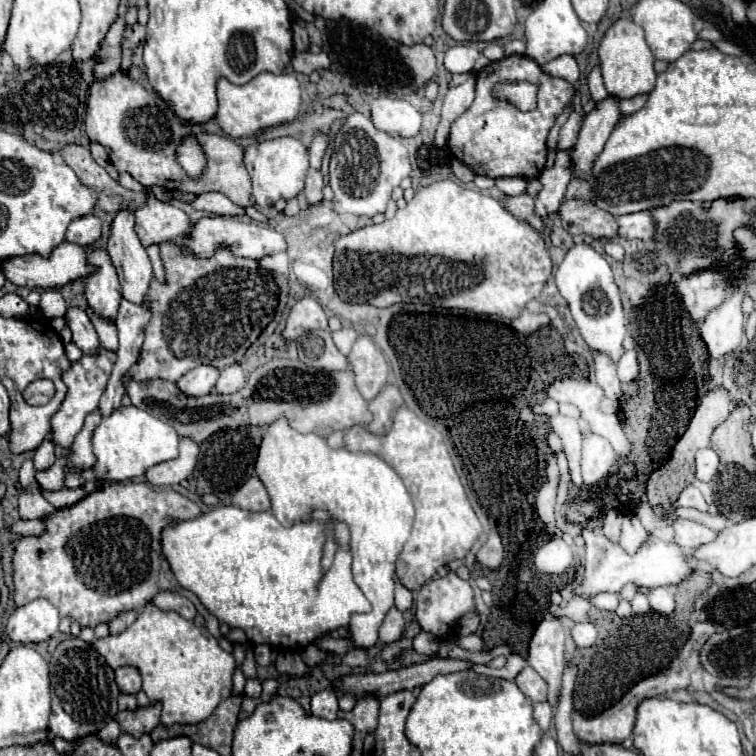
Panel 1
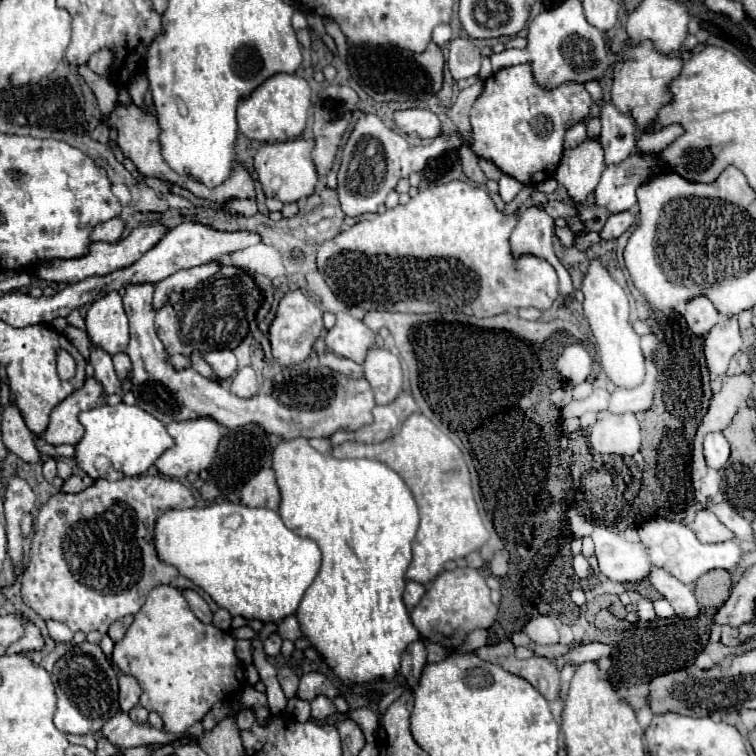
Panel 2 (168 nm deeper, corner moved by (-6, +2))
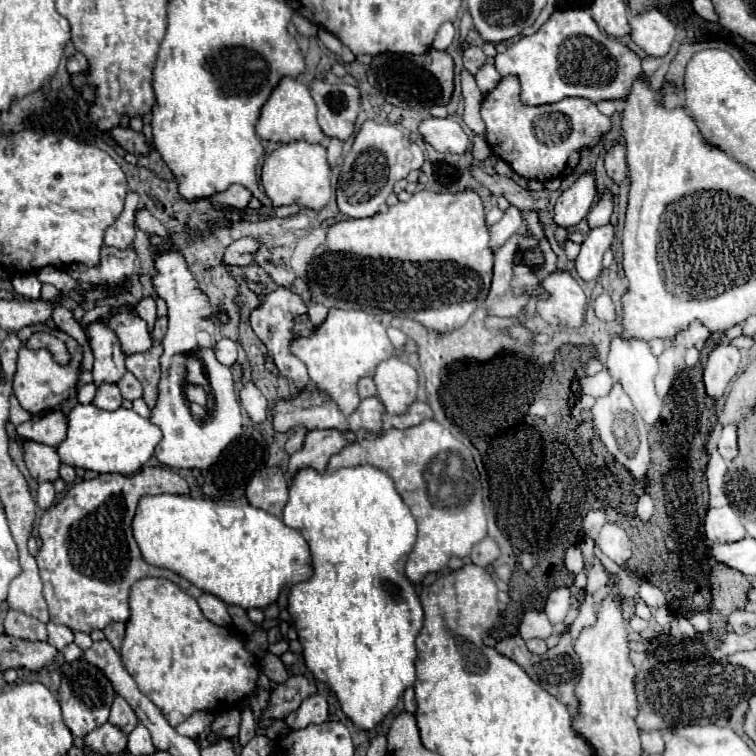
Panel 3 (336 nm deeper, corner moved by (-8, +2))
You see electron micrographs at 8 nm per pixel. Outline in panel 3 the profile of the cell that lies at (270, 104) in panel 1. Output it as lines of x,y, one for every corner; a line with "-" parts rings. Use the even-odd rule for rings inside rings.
282,78
268,102
262,108
256,132
262,140
268,142
294,142
294,140
306,140
310,144
320,144
326,140
324,132
320,132
320,126
316,122
316,104
310,96
308,86
300,84
294,78

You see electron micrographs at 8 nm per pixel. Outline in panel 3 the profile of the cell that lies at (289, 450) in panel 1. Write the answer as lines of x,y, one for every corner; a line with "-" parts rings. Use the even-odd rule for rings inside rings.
374,466
342,468
342,470
336,470
332,474
318,474
312,468
300,470
292,478
290,498
288,498
288,504
284,506
284,518
282,520
288,528
296,528
304,536
304,540
308,542
308,548
310,548
310,558
312,558
312,576
304,582
294,584
290,588
290,596
288,596
288,612
294,620
298,640
304,648
306,668
312,672
312,676
316,680
328,684
328,688
332,690
332,694
340,702
342,712
352,720
352,724
358,730
372,730
384,720
386,714
390,714
396,708
400,696
404,694
406,688
410,688
414,684
414,678
416,678
416,672
414,672
414,660
416,660
414,640
416,640
416,636
422,628
422,606
420,606
420,600
418,600
414,586
404,578
404,572
400,572
400,570
404,570
408,554
410,554
410,550
414,548
414,542
416,542
416,520
410,514
408,506
402,502
400,494
396,492
392,478
386,472
382,472
380,468
374,468

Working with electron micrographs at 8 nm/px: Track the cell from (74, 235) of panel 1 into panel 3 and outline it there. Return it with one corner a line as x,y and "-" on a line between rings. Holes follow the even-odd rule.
128,192
126,196
126,204
124,204
124,212
120,214
120,218
106,230
104,236
104,244
106,246
114,246
118,250
126,250
132,246
136,228
134,228
134,212
138,208
138,192

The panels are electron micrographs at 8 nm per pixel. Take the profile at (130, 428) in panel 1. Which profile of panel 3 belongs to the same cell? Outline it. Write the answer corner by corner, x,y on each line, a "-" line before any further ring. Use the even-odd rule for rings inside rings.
78,402
74,408
66,412
66,420
68,420
66,438
56,448
62,464
94,472
134,474
148,462
156,444
162,438
158,426
154,426
148,418
138,416
134,410
126,408
106,412
96,408
94,404

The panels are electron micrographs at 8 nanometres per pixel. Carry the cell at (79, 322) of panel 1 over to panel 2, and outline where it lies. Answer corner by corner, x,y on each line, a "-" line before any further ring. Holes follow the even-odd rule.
90,344
90,362
94,366
96,378
104,384
104,396
120,392
120,380
116,376
112,358
106,356
106,352
102,352
102,348
94,348
94,344

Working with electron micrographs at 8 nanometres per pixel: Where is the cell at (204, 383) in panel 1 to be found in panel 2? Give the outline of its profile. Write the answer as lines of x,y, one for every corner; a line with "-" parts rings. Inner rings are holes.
232,350
206,352
204,360
210,364
210,368
214,368
216,382
224,382
226,378
230,378
236,372
236,356

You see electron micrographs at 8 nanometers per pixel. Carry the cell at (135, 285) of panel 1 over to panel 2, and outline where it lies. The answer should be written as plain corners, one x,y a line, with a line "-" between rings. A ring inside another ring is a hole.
130,284
130,288
124,288
124,310
126,310
128,320
130,320
130,344
128,344
126,354
132,360
132,372
134,372
132,374
132,394
136,396
138,406
144,412
150,412
152,416
156,416
164,424
194,420
194,418
202,418
202,416
222,424
224,428
240,428
240,426
246,426
246,424
258,424
268,434
276,434
276,436
282,436
286,440
298,438
298,436
328,438
338,430
352,430
354,432
354,430
358,430
366,424
372,424
372,408
374,408
376,402
374,402
374,394
372,394
368,380
366,378
354,380
354,378
340,374
340,372
334,372
326,366
298,364
294,368
282,368
282,372
278,372
274,378
264,380
260,384
258,394
254,394
252,398
238,398
238,396
230,394
224,386
210,382
204,376
198,376
198,372
194,372
194,368
174,370
166,362
164,346
158,340
156,330
154,330
152,292
154,292
152,284

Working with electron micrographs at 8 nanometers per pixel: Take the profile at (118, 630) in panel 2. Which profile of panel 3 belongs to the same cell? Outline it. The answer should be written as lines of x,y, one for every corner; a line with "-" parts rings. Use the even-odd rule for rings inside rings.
114,622
108,628
104,628
106,640
114,646
114,650
120,650
120,644
124,640
124,630
126,630
126,624
124,622

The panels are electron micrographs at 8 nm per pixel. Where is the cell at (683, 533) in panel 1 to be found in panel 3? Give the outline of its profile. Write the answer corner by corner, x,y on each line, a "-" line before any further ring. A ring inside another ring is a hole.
724,506
724,510
716,508
716,510
710,510
706,514
706,522
704,522
706,536
712,542
730,544
730,542
736,542
736,540
746,538
746,530
744,530
742,522
734,514
734,510
728,512
728,508
730,506

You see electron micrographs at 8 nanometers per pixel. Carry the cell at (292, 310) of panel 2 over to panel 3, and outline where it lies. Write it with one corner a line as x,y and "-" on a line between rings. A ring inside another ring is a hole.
276,288
274,292
266,294
266,298
252,310
250,314
250,326
254,330
254,334
264,342
264,346
268,348
270,356
274,358
280,374
288,380
292,380
294,384
294,392
300,392
304,390
304,386
310,384
310,378
308,378
308,372
306,372
306,366
302,360
298,360
288,348
290,348
290,342
294,338
292,334
292,328
294,328
294,316
296,314
304,314
306,312
306,306
302,302
300,296
292,294
288,288

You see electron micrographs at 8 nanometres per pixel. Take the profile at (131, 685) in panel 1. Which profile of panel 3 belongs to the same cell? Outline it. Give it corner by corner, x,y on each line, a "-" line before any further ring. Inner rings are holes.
116,696
116,700
112,702
112,708
110,708
110,718
108,718
110,724
116,724
122,732
130,734
132,728
136,728
138,724
138,718
134,714
134,710
130,708
130,704
122,698
122,696

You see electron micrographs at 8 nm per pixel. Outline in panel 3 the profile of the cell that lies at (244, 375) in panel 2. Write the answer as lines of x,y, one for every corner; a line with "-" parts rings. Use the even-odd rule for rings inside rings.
246,382
240,390
240,404
248,412
250,420
254,424
260,424
268,418
268,400
262,396
262,392
254,386
254,382

